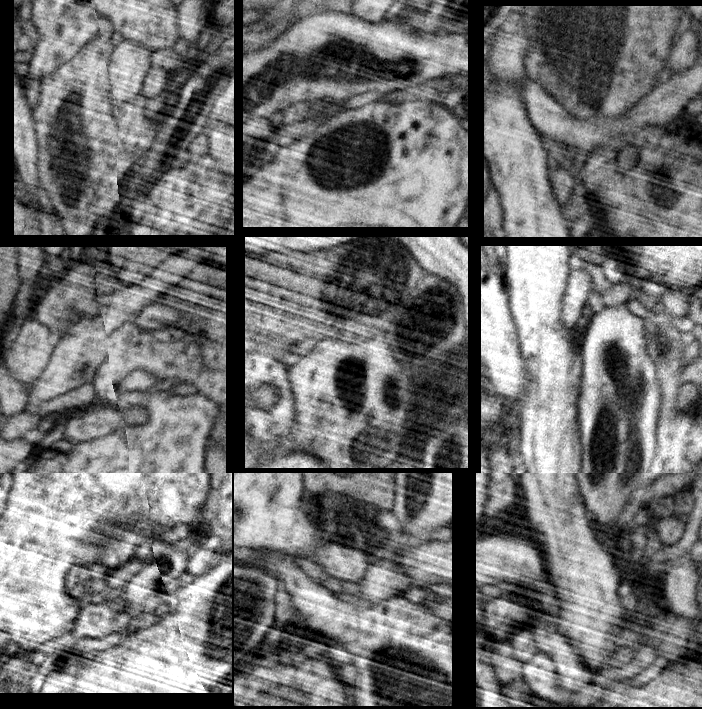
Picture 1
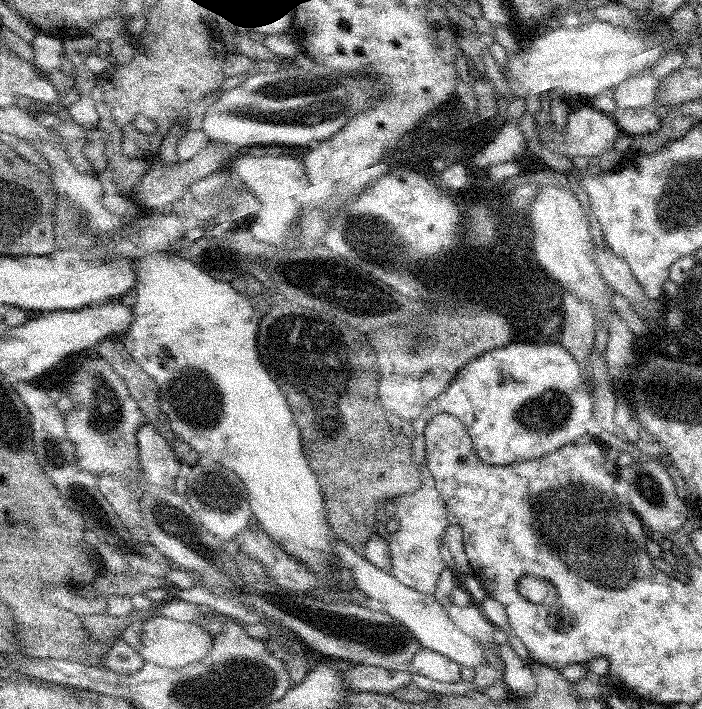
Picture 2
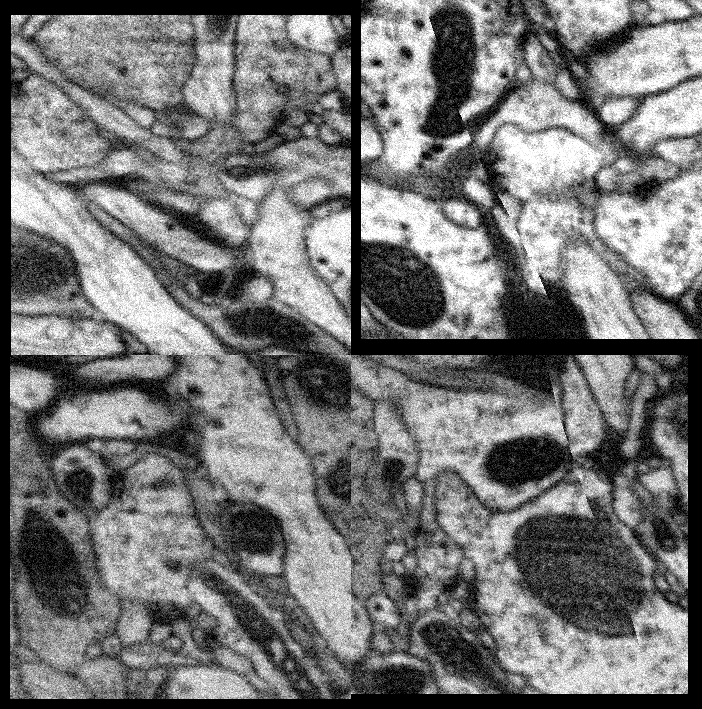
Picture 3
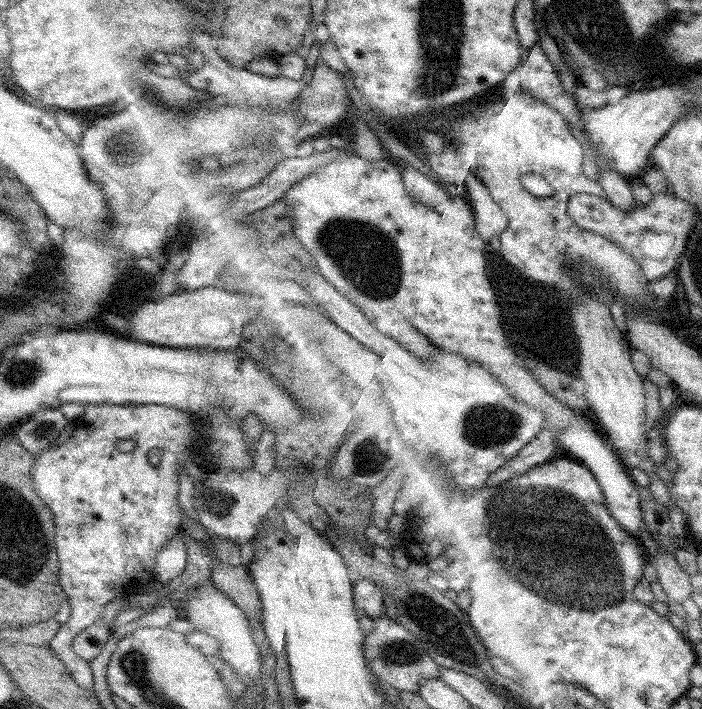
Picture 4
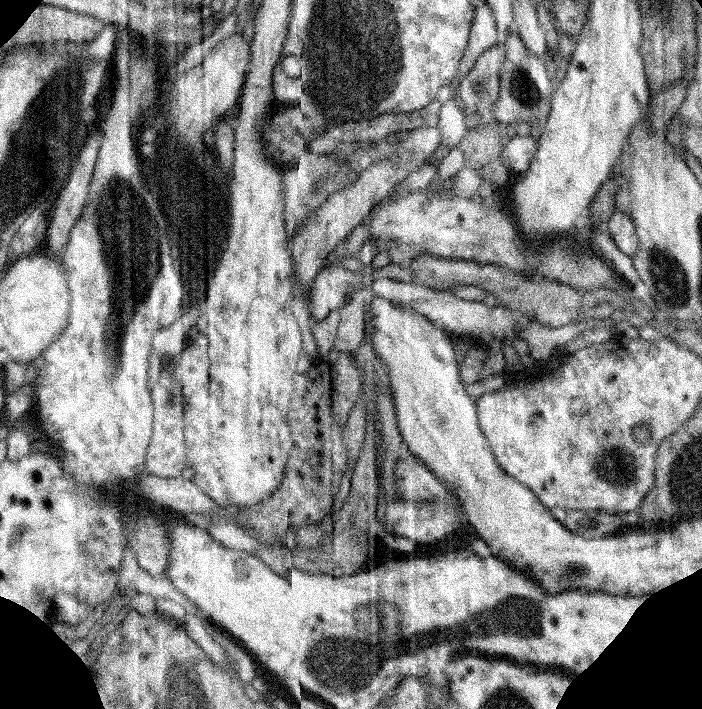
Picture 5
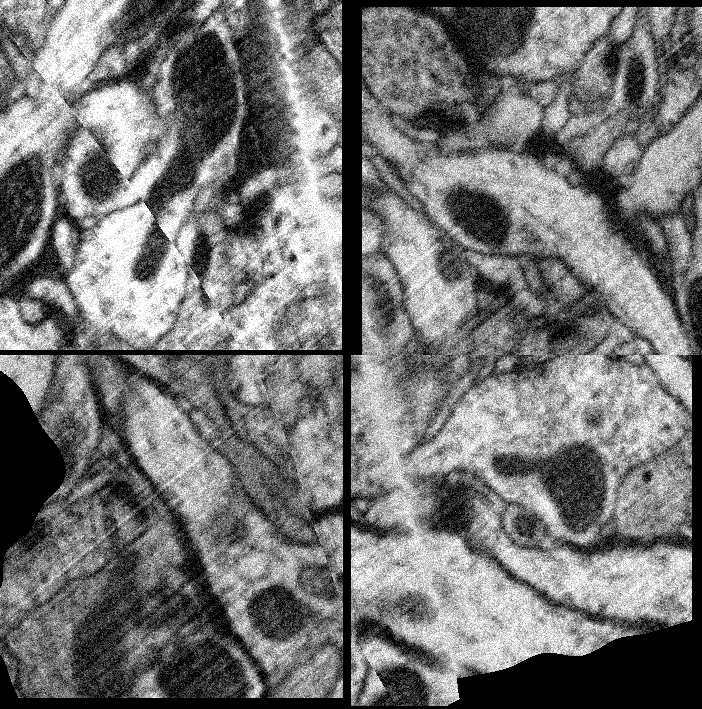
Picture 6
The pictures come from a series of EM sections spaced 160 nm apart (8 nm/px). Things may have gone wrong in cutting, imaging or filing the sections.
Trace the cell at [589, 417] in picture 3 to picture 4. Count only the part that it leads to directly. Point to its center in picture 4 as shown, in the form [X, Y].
[542, 450]

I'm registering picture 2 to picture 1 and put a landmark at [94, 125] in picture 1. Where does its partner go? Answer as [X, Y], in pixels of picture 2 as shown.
[196, 669]

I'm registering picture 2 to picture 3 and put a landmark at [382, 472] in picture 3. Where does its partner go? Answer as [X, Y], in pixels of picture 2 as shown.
[388, 433]

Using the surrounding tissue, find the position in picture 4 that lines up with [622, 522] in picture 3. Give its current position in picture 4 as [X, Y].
[602, 514]

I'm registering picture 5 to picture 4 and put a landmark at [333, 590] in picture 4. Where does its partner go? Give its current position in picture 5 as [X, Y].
[534, 196]

